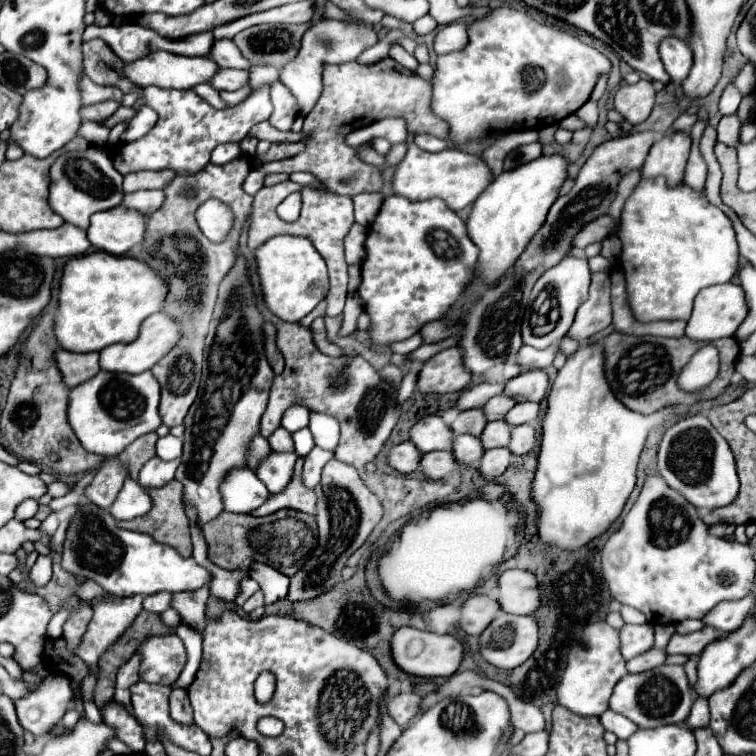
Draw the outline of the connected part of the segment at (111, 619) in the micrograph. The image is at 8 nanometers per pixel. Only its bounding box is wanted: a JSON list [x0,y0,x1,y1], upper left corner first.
[76,594,142,724]

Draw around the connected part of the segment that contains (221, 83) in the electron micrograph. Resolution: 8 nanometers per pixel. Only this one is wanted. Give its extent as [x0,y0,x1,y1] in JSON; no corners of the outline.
[210,70,248,92]

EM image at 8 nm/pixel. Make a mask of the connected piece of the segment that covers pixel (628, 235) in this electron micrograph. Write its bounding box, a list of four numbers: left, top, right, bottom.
[618,176,740,322]

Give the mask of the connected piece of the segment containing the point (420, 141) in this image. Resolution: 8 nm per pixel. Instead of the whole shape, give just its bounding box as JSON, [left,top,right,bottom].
[414,134,446,152]

